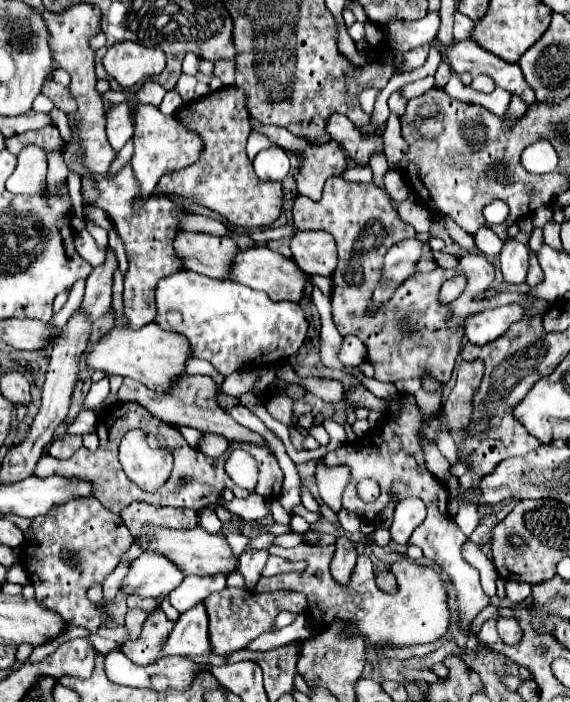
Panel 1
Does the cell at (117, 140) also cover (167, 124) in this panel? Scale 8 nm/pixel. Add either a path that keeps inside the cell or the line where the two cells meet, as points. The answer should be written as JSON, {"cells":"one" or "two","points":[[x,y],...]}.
{"cells":"two","points":[[131,140],[134,134],[134,125]]}

